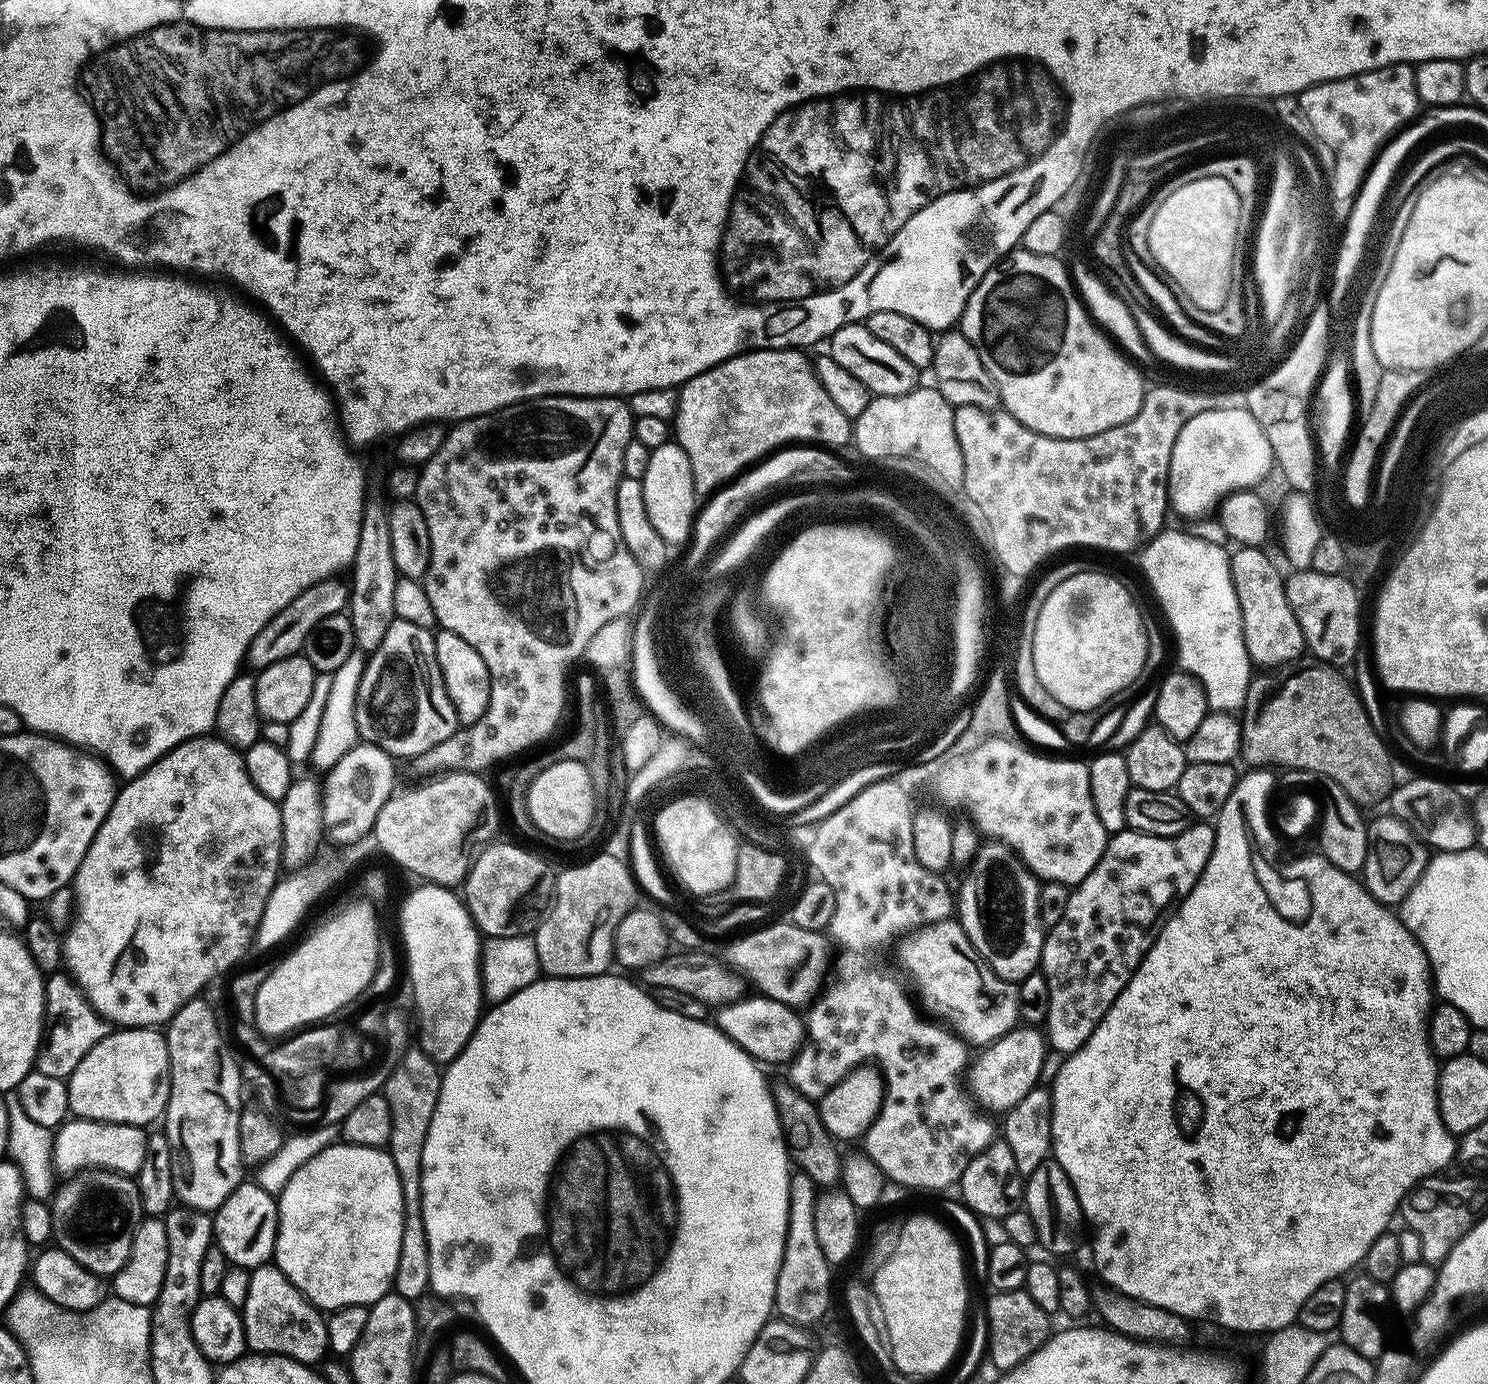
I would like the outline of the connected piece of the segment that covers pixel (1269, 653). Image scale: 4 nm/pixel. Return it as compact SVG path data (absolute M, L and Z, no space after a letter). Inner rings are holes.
M1240 546L1231 553L1228 565L1234 582L1234 594L1238 598L1244 645L1253 665L1288 664L1305 651L1302 626L1286 598L1285 577L1280 577L1276 564L1260 546Z

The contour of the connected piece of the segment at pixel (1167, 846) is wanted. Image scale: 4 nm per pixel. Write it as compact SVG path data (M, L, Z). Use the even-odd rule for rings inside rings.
M1208 822L1193 823L1191 827L1174 837L1158 837L1151 836L1145 832L1125 830L1115 833L1115 835L1109 839L1108 845L1104 848L1102 858L1096 863L1094 870L1090 870L1090 874L1086 874L1086 878L1081 884L1077 884L1072 888L1070 902L1066 902L1066 914L1062 914L1062 918L1058 918L1058 922L1054 927L1047 929L1044 938L1044 949L1040 955L1040 968L1046 978L1046 986L1048 987L1046 1040L1055 1051L1065 1054L1074 1053L1088 1041L1090 1034L1094 1034L1094 1030L1102 1022L1102 1018L1106 1018L1110 1006L1114 1006L1118 994L1122 994L1122 990L1128 985L1130 978L1138 970L1138 966L1142 962L1144 955L1150 950L1150 946L1154 946L1158 934L1164 928L1164 921L1168 919L1170 913L1179 905L1180 901L1184 899L1184 896L1190 894L1190 890L1198 882L1202 870L1206 870L1206 862L1210 862L1210 854L1214 850L1215 841L1216 829Z

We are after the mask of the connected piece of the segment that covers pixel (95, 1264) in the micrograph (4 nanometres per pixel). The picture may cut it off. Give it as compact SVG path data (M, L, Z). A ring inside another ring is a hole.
M96 1170L85 1176L85 1180L69 1179L72 1181L51 1201L54 1238L58 1247L86 1266L86 1270L111 1278L130 1258L136 1225L142 1219L140 1187L128 1174Z

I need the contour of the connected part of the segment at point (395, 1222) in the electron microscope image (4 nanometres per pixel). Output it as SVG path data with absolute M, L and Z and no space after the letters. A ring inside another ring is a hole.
M337 1142L330 1145L326 1150L314 1154L310 1162L298 1166L294 1170L294 1178L286 1182L286 1186L280 1191L278 1197L278 1211L280 1214L280 1225L276 1228L276 1251L274 1263L276 1267L283 1270L286 1278L309 1302L315 1304L321 1310L335 1310L362 1304L370 1306L375 1300L380 1300L389 1295L396 1279L398 1270L398 1258L402 1250L402 1226L404 1225L404 1199L402 1198L402 1182L398 1178L398 1170L392 1161L392 1155L384 1148L367 1148L366 1146L354 1146Z

